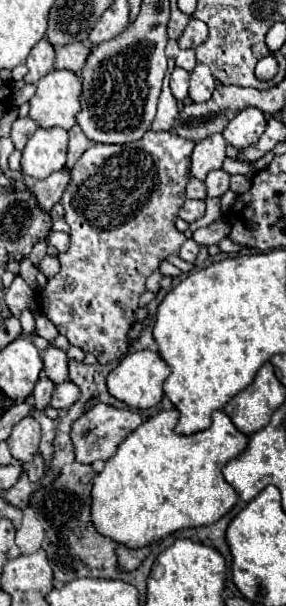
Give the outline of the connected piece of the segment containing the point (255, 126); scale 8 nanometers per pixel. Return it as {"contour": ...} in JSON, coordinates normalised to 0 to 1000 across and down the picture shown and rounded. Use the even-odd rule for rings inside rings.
{"contour":[[[857,178],[794,205],[794,211],[780,215],[780,228],[822,244],[857,244],[906,231],[927,208],[934,201],[913,182]]]}

